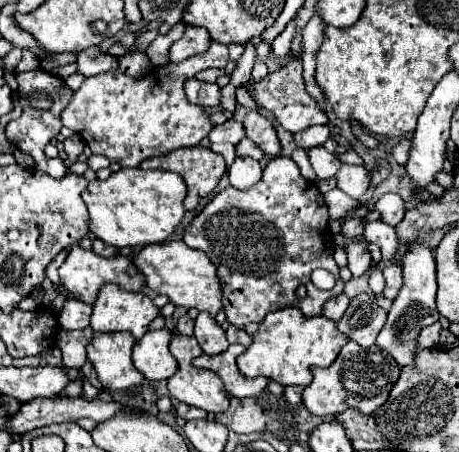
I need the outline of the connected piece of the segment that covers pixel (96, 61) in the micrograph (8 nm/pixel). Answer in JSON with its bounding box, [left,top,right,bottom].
[78,46,118,76]

